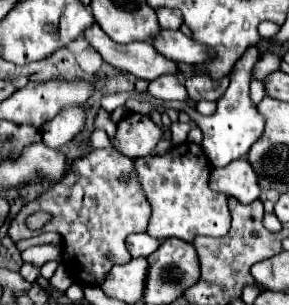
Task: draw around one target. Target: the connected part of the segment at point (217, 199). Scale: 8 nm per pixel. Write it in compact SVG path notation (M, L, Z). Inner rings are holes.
M183 142L181 146L173 146L171 154L159 156L159 158L137 158L135 160L135 170L137 170L137 182L141 184L149 204L151 204L151 220L147 234L153 238L181 238L185 242L193 242L197 236L225 236L231 226L231 214L227 208L227 194L223 192L213 192L209 188L209 176L211 176L211 166L209 160L205 158L201 146Z

